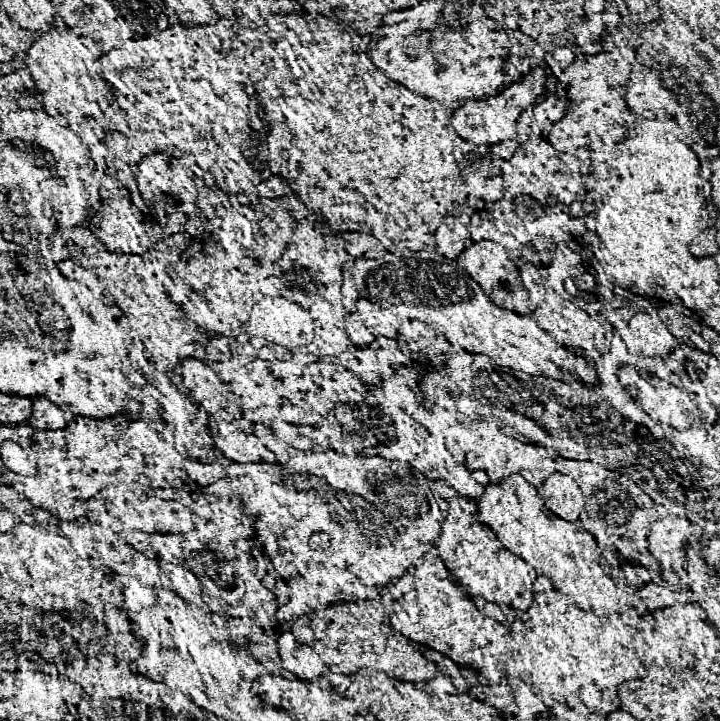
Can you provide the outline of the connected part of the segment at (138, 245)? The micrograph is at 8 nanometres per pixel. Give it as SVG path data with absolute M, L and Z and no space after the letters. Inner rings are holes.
M94 172L92 174L92 182L100 188L100 210L90 218L90 230L92 234L112 252L126 252L126 254L138 254L142 256L150 247L150 235L147 232L146 223L148 216L145 216L130 200L130 192L126 188L122 188L116 180L108 178L102 172Z

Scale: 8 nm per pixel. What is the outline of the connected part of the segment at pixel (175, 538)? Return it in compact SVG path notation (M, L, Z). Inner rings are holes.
M220 478L218 482L202 488L196 494L186 494L178 488L152 488L152 496L178 500L186 504L196 514L196 526L188 534L144 534L144 532L124 532L124 528L106 512L104 504L96 498L86 502L86 518L102 528L110 528L138 552L154 552L154 558L178 564L190 570L200 582L202 596L212 596L212 604L222 606L222 614L230 616L248 616L260 628L268 630L272 624L272 616L278 608L274 592L266 590L260 584L260 574L256 574L256 560L250 554L250 546L246 538L250 536L248 518L242 512L242 504L230 492L228 480Z

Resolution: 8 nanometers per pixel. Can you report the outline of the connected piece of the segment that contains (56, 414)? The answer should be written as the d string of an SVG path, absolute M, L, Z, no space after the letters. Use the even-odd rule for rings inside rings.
M38 398L34 402L34 410L32 416L28 418L28 424L34 428L50 428L50 430L62 430L68 426L68 422L72 420L70 414L66 414L62 408L58 408L56 404L52 404L46 398Z

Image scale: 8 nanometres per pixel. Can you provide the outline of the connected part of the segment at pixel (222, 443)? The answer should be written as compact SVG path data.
M220 422L216 426L206 426L216 450L230 462L276 462L276 456L254 436L242 432L234 424Z

